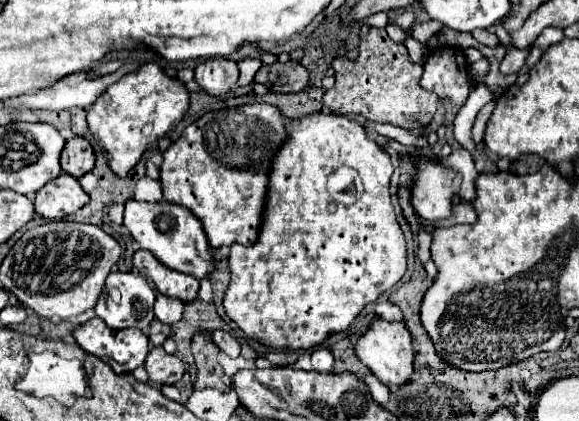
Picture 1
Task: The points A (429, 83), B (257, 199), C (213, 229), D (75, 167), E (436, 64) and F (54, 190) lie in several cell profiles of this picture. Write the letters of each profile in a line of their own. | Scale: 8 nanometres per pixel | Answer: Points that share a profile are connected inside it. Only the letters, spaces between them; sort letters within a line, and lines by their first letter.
A E
B C
D
F

